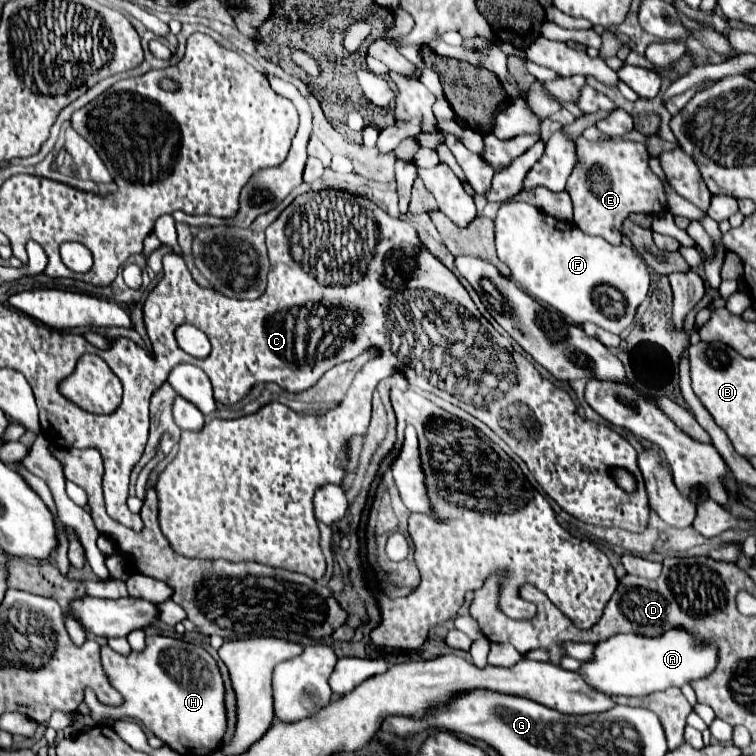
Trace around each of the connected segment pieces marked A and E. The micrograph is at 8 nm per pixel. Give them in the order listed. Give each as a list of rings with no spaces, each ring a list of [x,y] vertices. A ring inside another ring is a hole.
[[[673,628],[659,638],[643,638],[637,634],[617,634],[597,642],[593,658],[579,668],[587,686],[613,696],[647,696],[671,686],[683,686],[689,680],[707,676],[715,668],[717,650],[711,644],[699,642],[683,628]]]
[[[627,140],[587,142],[587,150],[579,150],[579,160],[567,180],[567,192],[575,208],[573,222],[587,234],[621,244],[621,224],[631,212],[662,215],[660,213],[667,210],[665,184],[649,168],[647,158],[644,143]]]

